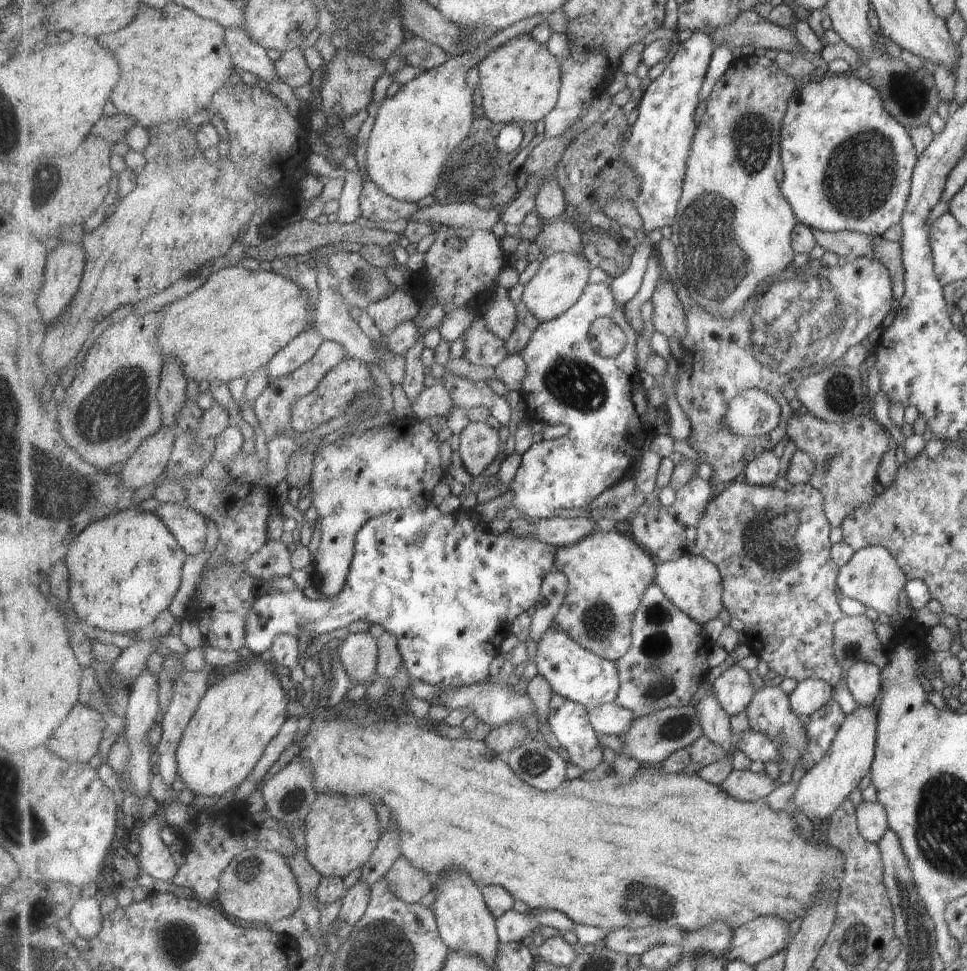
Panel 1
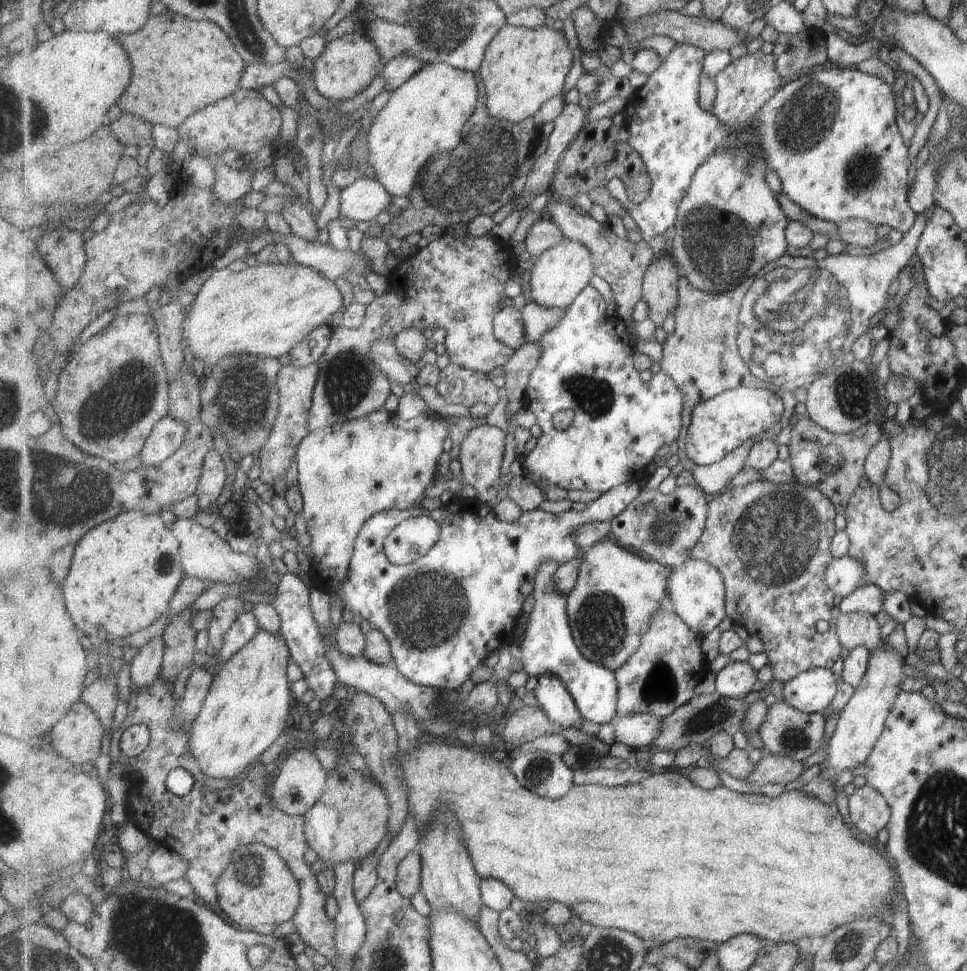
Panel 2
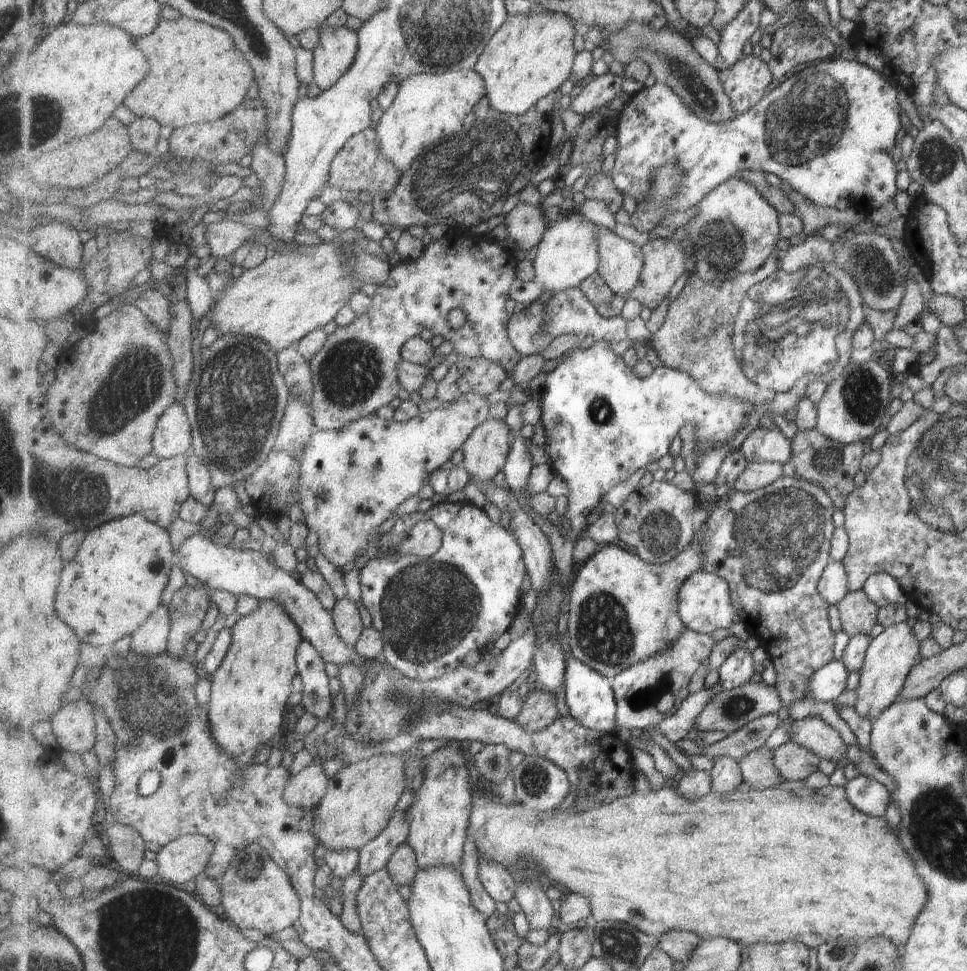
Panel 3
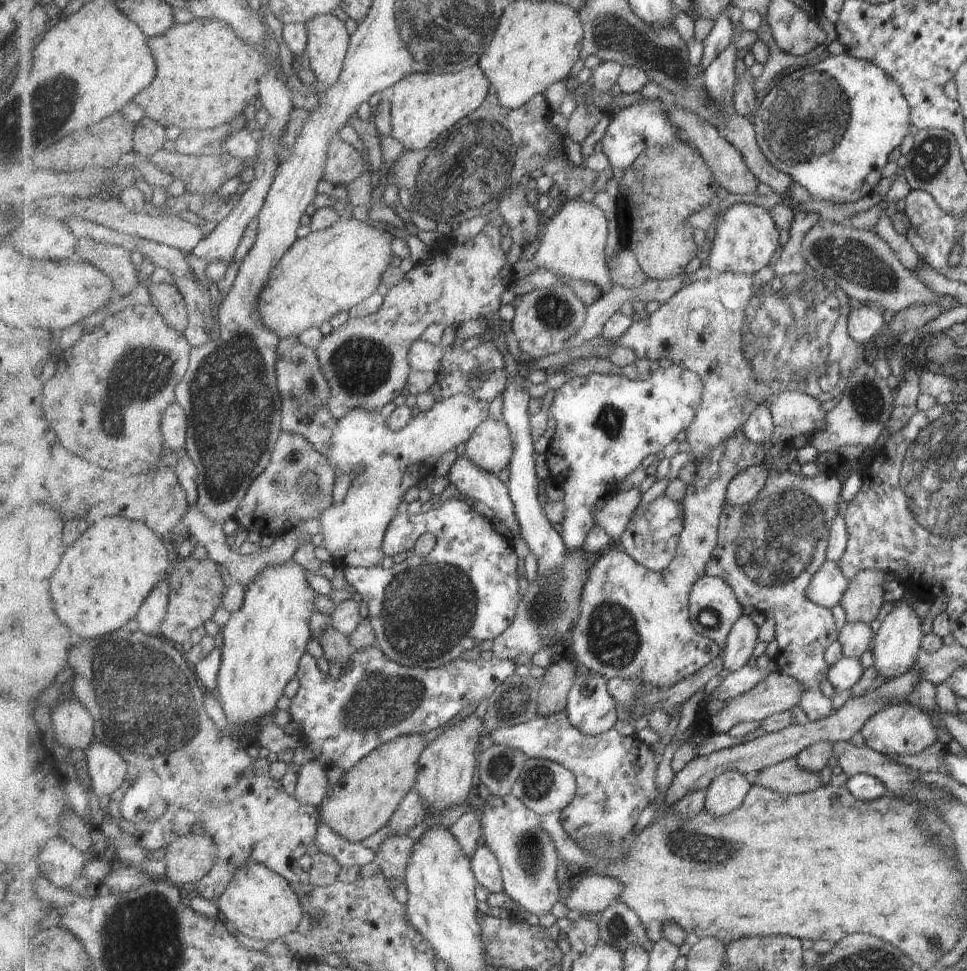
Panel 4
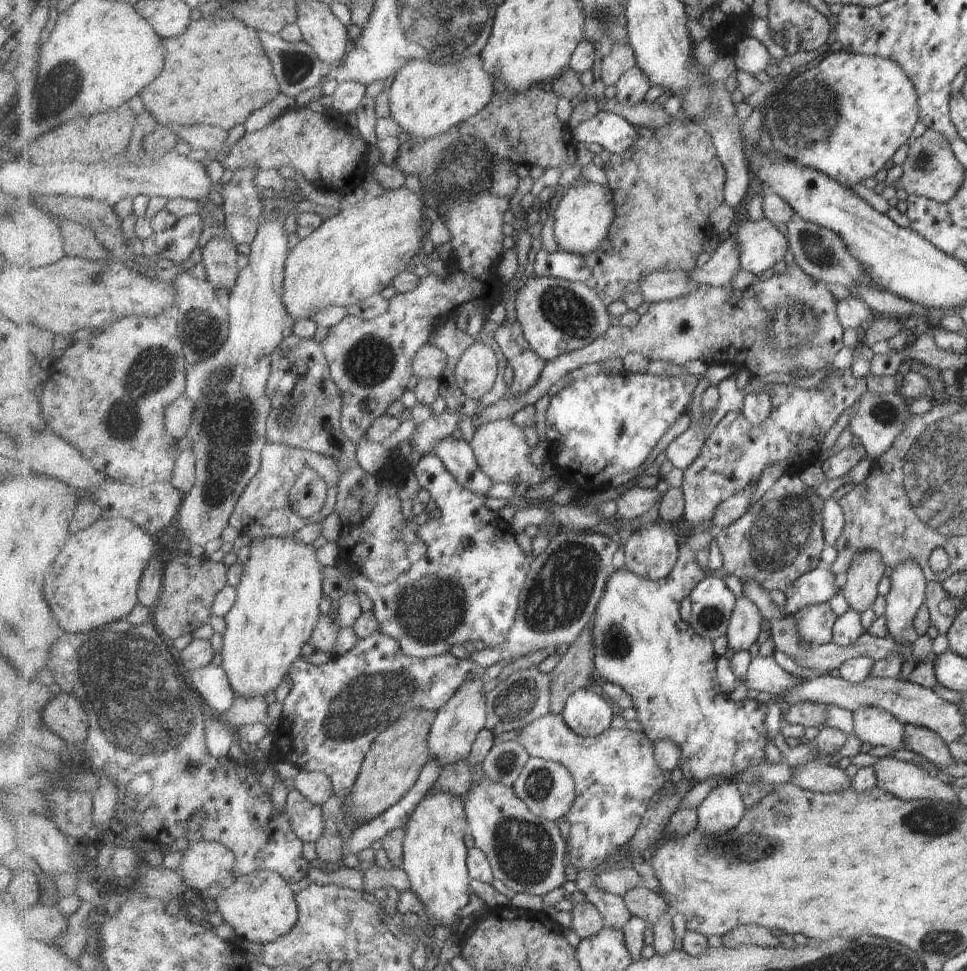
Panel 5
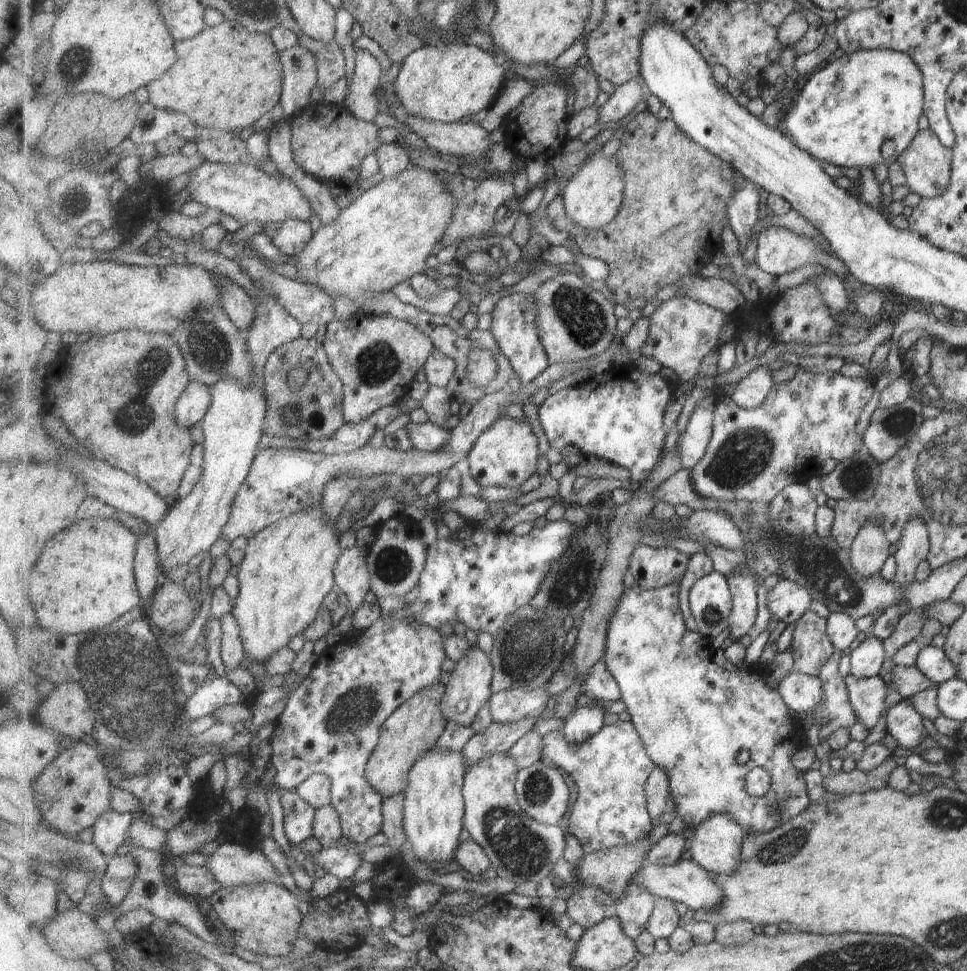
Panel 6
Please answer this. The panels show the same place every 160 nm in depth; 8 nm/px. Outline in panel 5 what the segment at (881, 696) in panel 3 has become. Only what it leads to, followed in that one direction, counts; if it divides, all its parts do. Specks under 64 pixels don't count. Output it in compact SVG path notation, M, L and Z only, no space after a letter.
M911 559L899 561L889 577L890 587L885 598L888 636L895 642L912 643L917 634L912 627L913 615L924 603L926 580L916 562Z

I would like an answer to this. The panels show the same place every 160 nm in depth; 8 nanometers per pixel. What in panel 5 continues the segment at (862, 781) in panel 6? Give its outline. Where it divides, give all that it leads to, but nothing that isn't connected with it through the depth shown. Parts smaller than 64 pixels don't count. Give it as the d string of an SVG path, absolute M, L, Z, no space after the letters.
M817 761L797 765L793 783L798 787L821 793L838 793L850 788L850 778L836 764L825 765Z

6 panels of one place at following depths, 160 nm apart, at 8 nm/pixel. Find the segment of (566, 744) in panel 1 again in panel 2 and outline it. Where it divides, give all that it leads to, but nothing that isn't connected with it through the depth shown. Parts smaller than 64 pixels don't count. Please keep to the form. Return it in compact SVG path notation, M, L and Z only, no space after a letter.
M545 673L538 677L533 694L552 720L565 728L571 728L584 718L565 683L558 676Z

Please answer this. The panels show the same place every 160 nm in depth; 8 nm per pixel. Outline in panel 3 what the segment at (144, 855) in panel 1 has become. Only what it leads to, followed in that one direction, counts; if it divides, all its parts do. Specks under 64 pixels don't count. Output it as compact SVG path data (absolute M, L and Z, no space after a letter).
M185 835L167 843L156 856L161 880L180 886L189 880L195 882L196 878L210 864L211 855L215 851L215 844L205 835Z

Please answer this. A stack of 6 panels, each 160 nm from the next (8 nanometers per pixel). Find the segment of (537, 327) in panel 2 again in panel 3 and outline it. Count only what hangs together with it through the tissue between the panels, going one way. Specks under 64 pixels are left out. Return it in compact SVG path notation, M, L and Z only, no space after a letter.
M579 287L568 288L562 290L559 294L550 296L546 305L550 312L548 329L552 332L554 338L571 333L578 334L581 337L593 336L597 341L617 342L628 338L626 331L628 321L622 315L611 318L601 316Z

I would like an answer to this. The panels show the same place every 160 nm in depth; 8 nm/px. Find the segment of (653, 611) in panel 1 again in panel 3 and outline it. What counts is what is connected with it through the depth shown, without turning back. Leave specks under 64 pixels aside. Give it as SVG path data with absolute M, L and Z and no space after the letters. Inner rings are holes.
M688 628L682 638L678 639L666 653L641 661L638 665L631 666L620 675L611 678L618 702L618 725L629 730L633 728L647 730L674 715L682 706L683 701L690 696L689 684L693 676L701 670L701 666L709 662L715 645L716 642L711 635L698 633ZM667 694L673 694L675 697L674 708L670 712L661 713L657 704Z

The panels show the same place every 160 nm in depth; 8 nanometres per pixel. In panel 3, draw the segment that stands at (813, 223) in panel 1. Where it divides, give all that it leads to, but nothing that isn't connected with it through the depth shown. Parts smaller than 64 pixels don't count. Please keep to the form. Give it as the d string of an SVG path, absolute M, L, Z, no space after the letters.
M836 55L823 59L817 62L817 64L815 63L807 67L802 72L788 76L780 83L776 83L772 90L763 97L763 100L758 102L757 106L754 106L746 113L741 113L734 121L723 124L705 122L703 119L700 119L690 109L690 106L683 102L683 99L674 89L670 86L656 83L652 87L641 88L637 93L632 94L622 113L616 118L616 138L618 144L615 150L616 159L614 160L613 170L609 174L614 180L615 186L622 193L631 196L638 204L639 201L642 201L643 197L646 197L650 189L650 178L654 170L667 163L677 162L683 170L686 170L686 182L683 185L682 192L677 197L674 197L672 201L672 212L685 212L691 206L698 205L712 190L717 189L720 184L723 184L723 181L737 176L739 171L749 169L775 174L779 179L796 188L797 192L800 192L804 197L809 198L814 205L821 208L831 207L838 211L853 209L862 211L863 214L867 215L874 208L879 208L879 206L885 204L890 198L893 199L893 196L897 192L895 187L895 163L891 160L890 152L895 142L895 136L897 136L897 130L900 128L899 110L895 86L889 80L859 61L853 59L845 61Z

